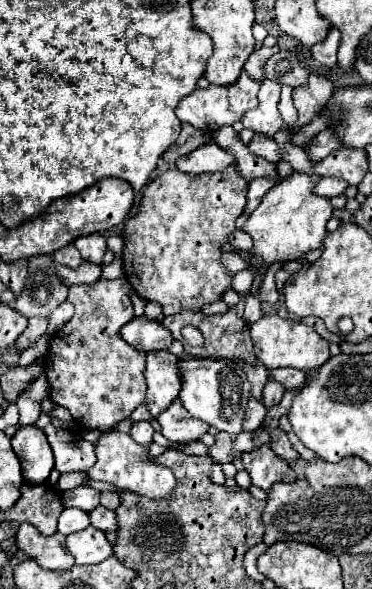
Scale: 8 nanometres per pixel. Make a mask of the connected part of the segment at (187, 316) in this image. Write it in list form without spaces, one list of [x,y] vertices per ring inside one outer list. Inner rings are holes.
[[[228,309],[226,313],[220,313],[220,315],[204,315],[204,313],[192,313],[192,311],[182,311],[178,315],[172,315],[172,317],[164,317],[162,319],[162,325],[166,329],[170,329],[172,337],[178,339],[182,345],[184,345],[184,351],[192,357],[210,357],[210,359],[226,359],[226,361],[238,361],[238,363],[246,363],[246,365],[256,365],[256,355],[254,355],[254,347],[252,347],[252,339],[250,339],[250,325],[240,319],[232,309]],[[184,325],[194,325],[202,331],[206,343],[204,347],[190,347],[188,343],[182,341],[182,335],[180,335],[180,329]]]

